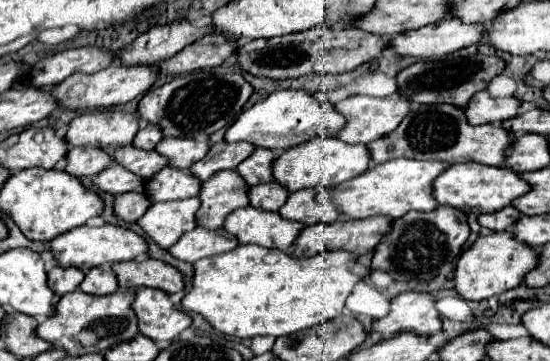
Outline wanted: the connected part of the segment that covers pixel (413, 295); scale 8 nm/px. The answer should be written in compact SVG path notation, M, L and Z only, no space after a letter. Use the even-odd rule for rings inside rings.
M406 291L392 299L390 313L376 319L374 331L382 333L384 339L394 337L402 331L416 331L434 335L442 331L442 319L436 309L436 299L426 291Z

